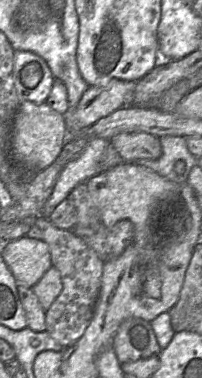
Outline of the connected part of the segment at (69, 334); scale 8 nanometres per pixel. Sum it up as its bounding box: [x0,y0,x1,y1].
[29,216,104,347]

